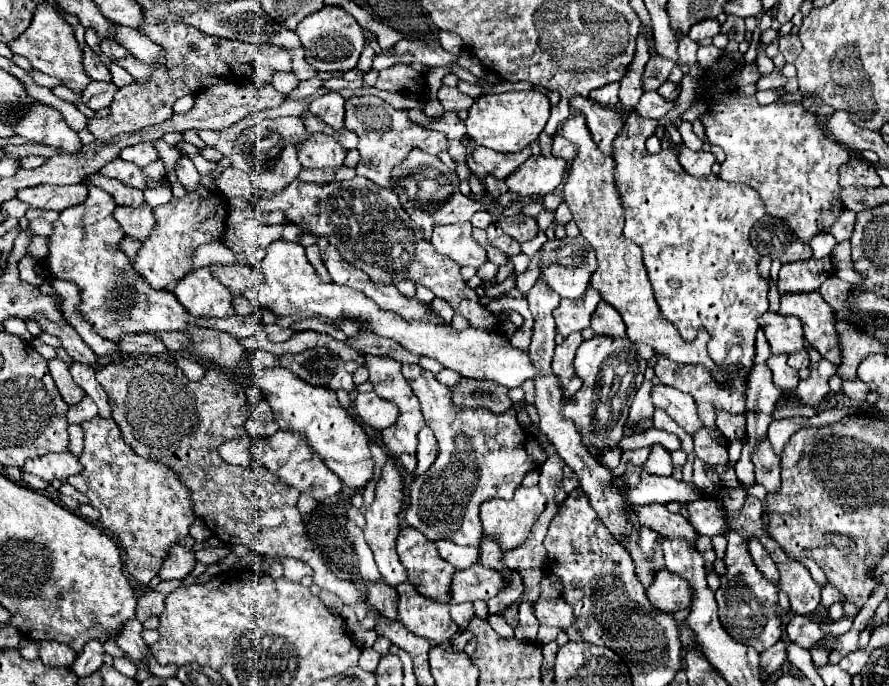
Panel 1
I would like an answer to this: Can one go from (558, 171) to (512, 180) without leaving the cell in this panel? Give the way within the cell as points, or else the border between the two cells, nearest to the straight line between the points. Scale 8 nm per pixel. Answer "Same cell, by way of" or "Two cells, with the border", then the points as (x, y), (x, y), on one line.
Same cell, by way of (535, 188)

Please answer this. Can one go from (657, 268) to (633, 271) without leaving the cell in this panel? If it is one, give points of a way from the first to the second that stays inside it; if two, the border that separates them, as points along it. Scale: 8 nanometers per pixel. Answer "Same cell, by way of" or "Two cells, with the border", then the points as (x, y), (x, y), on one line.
Two cells, with the border (624, 218), (624, 236), (642, 249), (643, 261), (649, 283), (652, 283), (657, 307), (660, 307), (661, 315), (666, 320), (669, 320), (669, 322)

